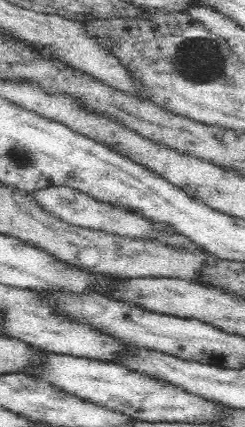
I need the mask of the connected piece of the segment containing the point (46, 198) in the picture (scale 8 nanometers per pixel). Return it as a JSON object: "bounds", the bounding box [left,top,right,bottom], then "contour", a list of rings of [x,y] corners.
{"bounds":[33,186,201,252],"contour":[[[51,186],[37,190],[33,194],[35,194],[35,201],[40,204],[41,209],[48,212],[51,216],[73,226],[99,230],[123,237],[154,238],[157,242],[161,242],[161,244],[168,244],[173,248],[186,248],[193,252],[201,249],[186,236],[179,235],[179,233],[176,235],[163,235],[159,231],[153,231],[151,221],[141,214],[129,213],[129,211],[121,207],[113,207],[112,205],[99,202],[86,193],[68,188],[68,186]]]}

